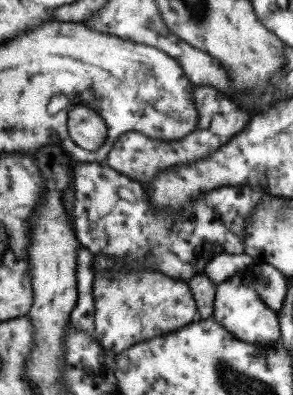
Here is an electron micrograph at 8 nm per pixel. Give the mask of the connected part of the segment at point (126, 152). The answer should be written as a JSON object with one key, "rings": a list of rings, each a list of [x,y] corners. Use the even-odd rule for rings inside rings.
{"rings":[[[193,85],[193,105],[197,111],[197,124],[193,132],[179,140],[157,140],[147,137],[137,131],[132,131],[121,135],[114,143],[114,147],[109,153],[105,163],[119,173],[125,174],[141,185],[147,187],[147,183],[157,177],[157,173],[163,173],[167,167],[177,167],[177,165],[191,165],[197,159],[203,159],[219,146],[225,145],[237,131],[241,131],[251,115],[241,108],[237,108],[236,103],[221,94],[219,90],[211,86]],[[143,159],[143,161],[141,161]]]}

